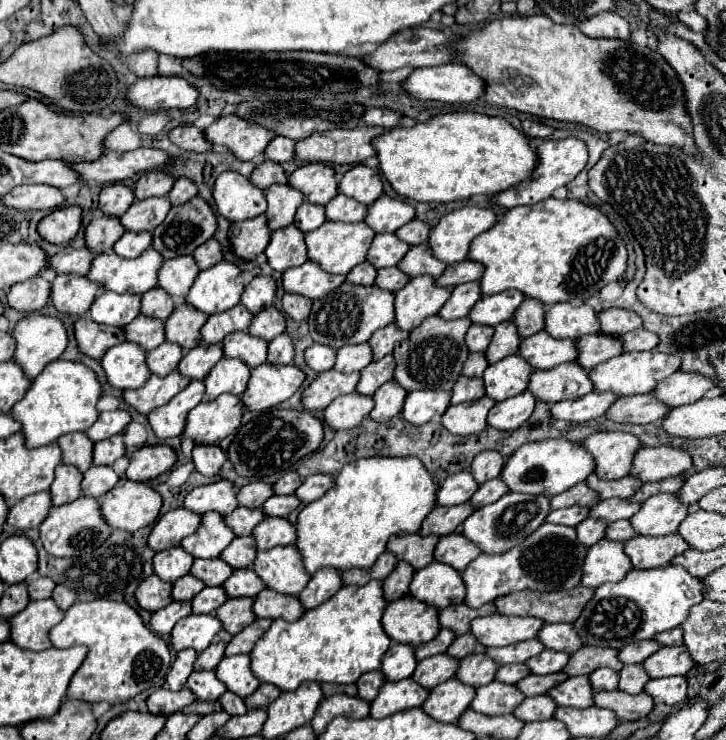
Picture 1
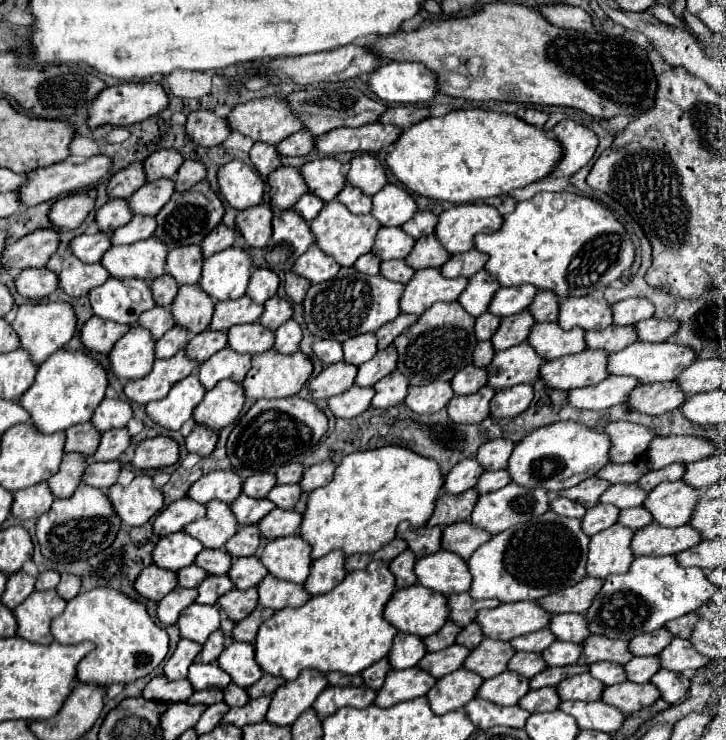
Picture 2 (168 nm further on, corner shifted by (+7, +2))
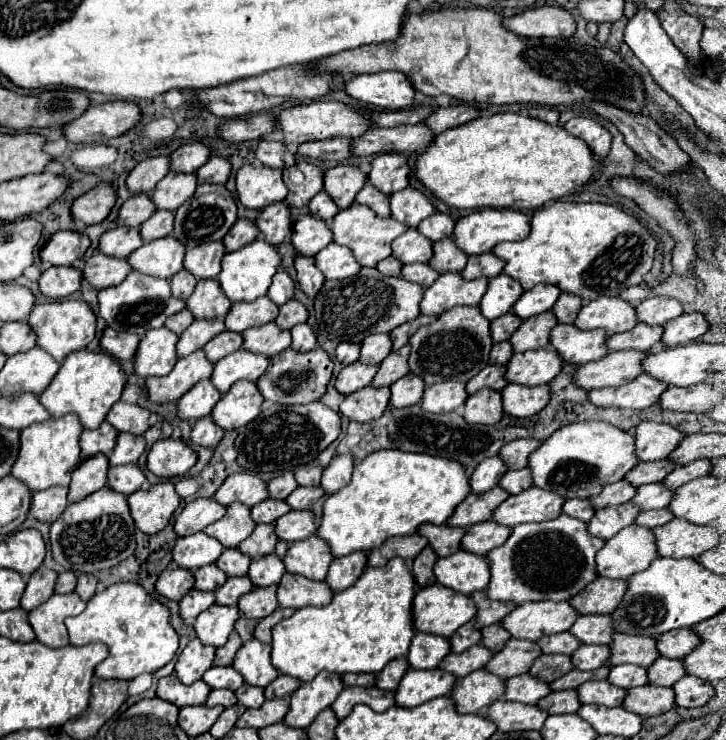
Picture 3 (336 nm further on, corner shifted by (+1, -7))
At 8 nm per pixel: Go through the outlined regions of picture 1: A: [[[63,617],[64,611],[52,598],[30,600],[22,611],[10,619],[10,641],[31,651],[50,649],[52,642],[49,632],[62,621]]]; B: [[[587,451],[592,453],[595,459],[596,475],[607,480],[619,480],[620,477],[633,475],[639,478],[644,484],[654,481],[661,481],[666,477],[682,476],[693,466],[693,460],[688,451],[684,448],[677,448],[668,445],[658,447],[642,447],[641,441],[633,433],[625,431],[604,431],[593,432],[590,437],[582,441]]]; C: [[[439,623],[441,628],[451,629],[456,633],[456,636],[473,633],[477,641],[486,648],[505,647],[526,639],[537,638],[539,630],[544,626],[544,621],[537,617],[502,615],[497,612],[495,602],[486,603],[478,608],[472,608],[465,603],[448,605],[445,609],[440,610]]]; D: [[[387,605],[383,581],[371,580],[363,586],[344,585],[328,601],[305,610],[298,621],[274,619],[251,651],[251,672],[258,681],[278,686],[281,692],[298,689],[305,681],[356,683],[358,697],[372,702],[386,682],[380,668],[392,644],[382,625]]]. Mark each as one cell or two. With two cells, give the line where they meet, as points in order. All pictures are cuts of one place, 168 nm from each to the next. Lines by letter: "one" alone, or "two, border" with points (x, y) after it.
A: one
B: two, border (642, 447), (633, 457), (630, 474)
C: two, border (496, 612), (477, 616), (470, 623), (470, 631)
D: two, border (379, 670), (374, 669), (365, 672), (356, 682)

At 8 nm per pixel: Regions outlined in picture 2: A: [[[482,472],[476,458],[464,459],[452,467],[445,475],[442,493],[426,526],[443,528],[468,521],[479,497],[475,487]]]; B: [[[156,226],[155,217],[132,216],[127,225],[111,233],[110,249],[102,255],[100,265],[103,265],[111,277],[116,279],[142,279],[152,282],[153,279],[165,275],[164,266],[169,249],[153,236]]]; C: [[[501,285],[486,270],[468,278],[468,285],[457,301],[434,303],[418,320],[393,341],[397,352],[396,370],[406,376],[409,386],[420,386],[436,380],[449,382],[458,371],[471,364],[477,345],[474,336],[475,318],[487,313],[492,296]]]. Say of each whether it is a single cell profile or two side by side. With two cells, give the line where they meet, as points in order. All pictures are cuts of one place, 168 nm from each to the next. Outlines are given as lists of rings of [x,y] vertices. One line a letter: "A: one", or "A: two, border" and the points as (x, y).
A: two, border (474, 488), (469, 488), (459, 494), (442, 493)
B: two, border (153, 236), (129, 244), (111, 246)
C: two, border (456, 302), (466, 311), (475, 317)

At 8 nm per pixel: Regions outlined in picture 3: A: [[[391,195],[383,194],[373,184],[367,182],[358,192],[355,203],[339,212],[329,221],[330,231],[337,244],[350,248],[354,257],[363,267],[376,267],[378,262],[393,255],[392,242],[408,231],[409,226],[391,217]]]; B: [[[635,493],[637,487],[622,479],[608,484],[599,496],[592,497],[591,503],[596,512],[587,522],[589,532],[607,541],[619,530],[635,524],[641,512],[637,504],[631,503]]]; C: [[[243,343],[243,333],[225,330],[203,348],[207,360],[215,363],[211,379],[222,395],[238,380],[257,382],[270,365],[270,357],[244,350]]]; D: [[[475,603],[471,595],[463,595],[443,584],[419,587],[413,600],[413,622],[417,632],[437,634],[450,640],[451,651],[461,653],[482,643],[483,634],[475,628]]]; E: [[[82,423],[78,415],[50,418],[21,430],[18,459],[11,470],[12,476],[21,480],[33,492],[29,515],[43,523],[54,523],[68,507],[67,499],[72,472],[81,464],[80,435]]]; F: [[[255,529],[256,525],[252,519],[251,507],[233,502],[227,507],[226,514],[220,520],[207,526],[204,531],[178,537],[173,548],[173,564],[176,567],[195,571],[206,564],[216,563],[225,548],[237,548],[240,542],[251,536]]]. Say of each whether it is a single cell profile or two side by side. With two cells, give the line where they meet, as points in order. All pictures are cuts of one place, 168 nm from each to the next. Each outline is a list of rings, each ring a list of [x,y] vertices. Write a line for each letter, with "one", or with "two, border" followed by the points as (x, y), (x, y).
A: two, border (355, 203), (368, 205), (380, 217), (390, 216)
B: two, border (630, 502), (625, 501), (613, 506), (596, 509)
C: two, border (241, 348), (224, 355), (214, 362)
D: two, border (474, 619), (464, 623), (449, 638)
E: two, border (68, 487), (52, 485), (33, 492)
F: two, border (202, 531), (216, 538), (225, 547)

